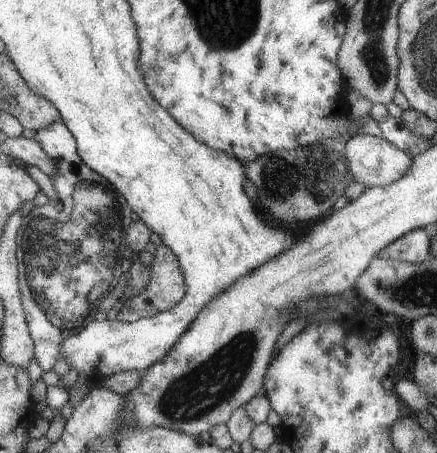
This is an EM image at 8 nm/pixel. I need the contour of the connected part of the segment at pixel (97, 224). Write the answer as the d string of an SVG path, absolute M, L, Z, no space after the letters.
M61 118L35 131L33 139L48 154L48 158L56 163L56 171L50 176L50 180L63 209L58 211L48 203L34 207L22 218L23 222L16 236L18 287L22 291L22 305L34 342L34 357L43 371L50 371L59 359L59 343L95 320L100 302L112 290L118 275L128 266L133 250L126 235L127 228L133 222L133 210L122 193L116 191L104 176L92 171L82 161L77 152L76 138Z

